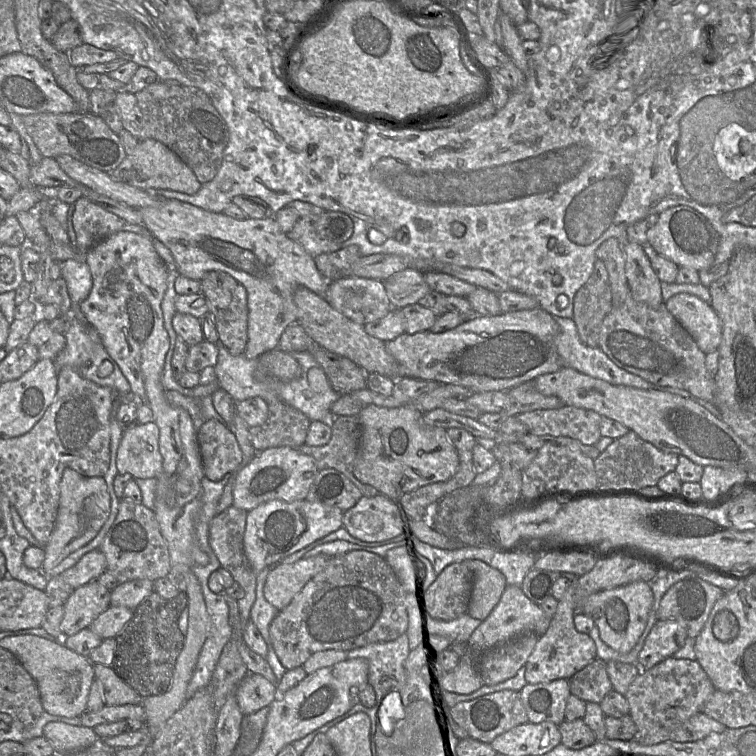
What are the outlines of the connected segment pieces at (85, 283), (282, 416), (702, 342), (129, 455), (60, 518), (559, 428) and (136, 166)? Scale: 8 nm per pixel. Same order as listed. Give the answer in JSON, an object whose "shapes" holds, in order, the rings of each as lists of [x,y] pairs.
{"shapes":[[[[68,259],[59,262],[61,277],[65,280],[67,291],[72,303],[82,302],[92,289],[93,281],[91,272],[86,262]]],[[[279,399],[266,403],[268,405],[266,422],[261,426],[249,428],[256,451],[285,446],[297,449],[305,444],[311,422],[309,418]]],[[[678,293],[665,302],[667,310],[691,335],[705,354],[716,351],[722,337],[722,323],[710,304],[689,293]]],[[[154,421],[125,427],[117,451],[118,474],[130,474],[133,479],[160,476],[163,458],[159,451],[159,436],[159,427]]],[[[66,468],[60,480],[60,497],[54,528],[44,546],[42,572],[49,572],[72,552],[95,538],[110,514],[111,499],[103,477],[86,477]]],[[[573,406],[535,410],[516,416],[535,435],[564,436],[586,445],[595,445],[602,437],[602,416],[595,411]]],[[[155,139],[140,140],[134,151],[110,172],[113,180],[142,190],[168,189],[185,194],[195,194],[202,184],[191,168],[185,164],[171,149]]]]}

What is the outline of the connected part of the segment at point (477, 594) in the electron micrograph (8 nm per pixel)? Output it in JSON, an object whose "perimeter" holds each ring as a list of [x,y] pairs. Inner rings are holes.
{"perimeter":[[[464,560],[472,574],[472,594],[468,614],[484,620],[499,603],[507,581],[504,574],[491,564],[479,560]]]}

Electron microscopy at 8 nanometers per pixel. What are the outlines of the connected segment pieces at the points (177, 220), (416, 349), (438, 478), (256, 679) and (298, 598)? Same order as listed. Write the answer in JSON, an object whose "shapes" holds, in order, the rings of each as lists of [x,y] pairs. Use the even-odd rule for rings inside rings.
{"shapes":[[[[160,199],[159,204],[139,210],[142,225],[170,250],[175,267],[181,275],[200,281],[207,272],[217,270],[231,275],[245,287],[248,305],[248,341],[244,355],[249,359],[258,359],[265,352],[278,348],[284,329],[289,324],[297,322],[298,309],[293,295],[298,287],[306,287],[315,294],[325,297],[330,281],[319,272],[314,258],[299,243],[281,231],[274,216],[237,220],[222,212],[206,211],[177,199]]],[[[537,308],[497,316],[476,316],[447,332],[403,333],[385,344],[399,364],[400,378],[433,380],[485,393],[508,391],[564,367],[556,346],[558,332],[556,318]]],[[[368,404],[359,413],[361,437],[354,461],[354,475],[393,501],[426,485],[445,482],[460,466],[458,451],[447,430],[427,426],[422,412],[404,404],[395,408]]],[[[247,674],[238,684],[235,696],[243,715],[269,707],[277,698],[276,684],[258,674]]],[[[363,550],[337,555],[275,616],[269,627],[271,647],[283,667],[291,670],[317,652],[350,652],[394,641],[408,627],[405,598],[405,591],[384,558]]]]}

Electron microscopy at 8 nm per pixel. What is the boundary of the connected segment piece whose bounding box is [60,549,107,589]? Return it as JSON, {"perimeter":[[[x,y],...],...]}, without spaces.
{"perimeter":[[[100,549],[84,554],[76,564],[60,575],[73,589],[96,580],[107,570],[107,560]]]}

